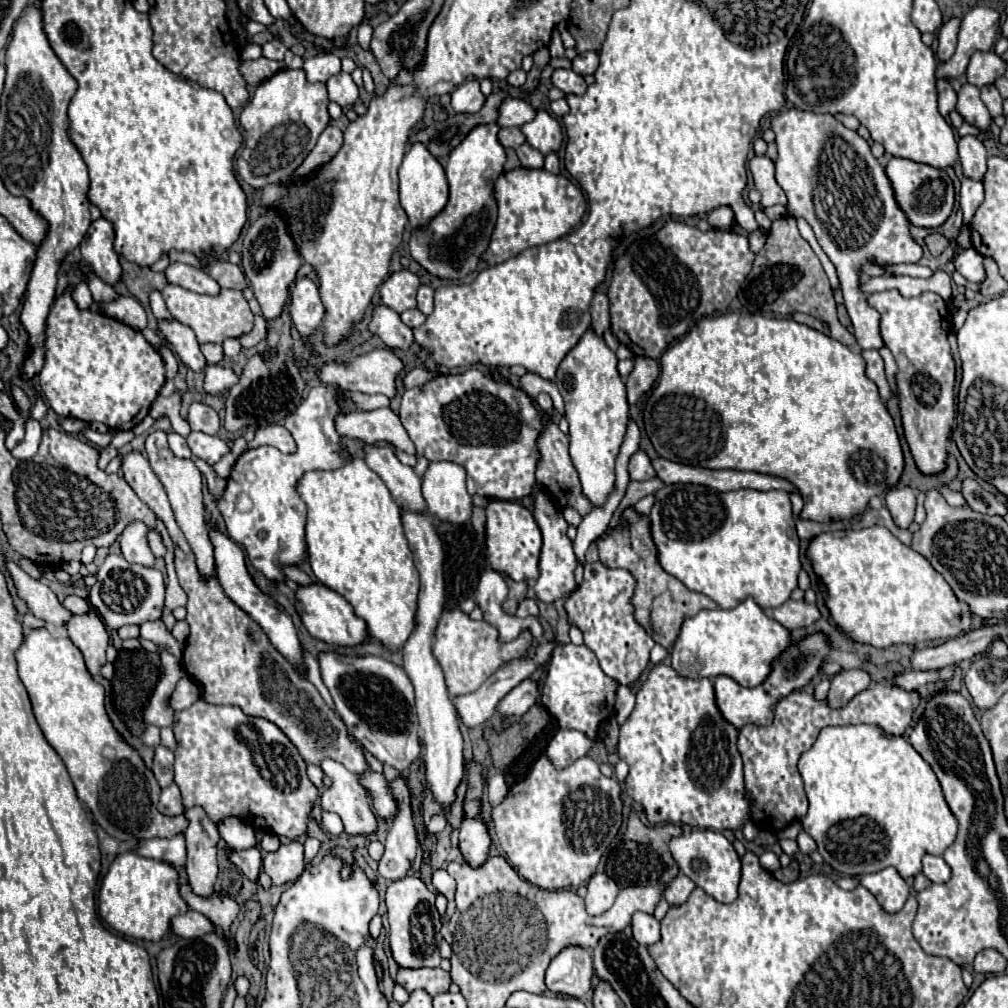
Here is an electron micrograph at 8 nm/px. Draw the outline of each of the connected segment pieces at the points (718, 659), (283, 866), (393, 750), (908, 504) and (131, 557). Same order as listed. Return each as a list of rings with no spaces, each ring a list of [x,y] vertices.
[[[753,598],[743,600],[731,610],[701,610],[685,618],[671,650],[671,666],[683,678],[715,678],[719,674],[733,678],[741,686],[759,686],[771,670],[771,660],[791,644],[789,630],[771,620]]]
[[[293,840],[289,844],[281,844],[281,848],[275,852],[267,852],[267,856],[263,858],[263,868],[271,876],[275,886],[295,882],[305,868],[303,844]]]
[[[323,652],[319,656],[321,676],[329,688],[337,712],[347,730],[373,754],[379,762],[389,764],[397,772],[407,772],[421,754],[419,720],[413,700],[413,684],[401,666],[377,656],[339,656]]]
[[[909,486],[891,488],[887,492],[887,508],[897,526],[909,528],[915,514],[915,490]]]
[[[131,522],[119,536],[121,554],[127,562],[135,562],[141,566],[153,566],[155,556],[147,544],[149,528],[143,522]]]

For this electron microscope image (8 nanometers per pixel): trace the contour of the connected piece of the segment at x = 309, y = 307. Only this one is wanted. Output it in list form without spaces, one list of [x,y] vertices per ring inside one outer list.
[[[309,278],[297,280],[291,294],[291,320],[301,334],[311,334],[323,320],[323,302],[317,284]]]

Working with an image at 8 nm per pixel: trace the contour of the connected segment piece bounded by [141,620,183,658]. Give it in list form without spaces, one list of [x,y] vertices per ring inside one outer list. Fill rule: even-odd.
[[[155,620],[155,622],[141,624],[141,638],[155,642],[159,646],[159,650],[169,648],[169,652],[173,656],[177,656],[177,658],[183,656],[183,646],[181,644],[175,644],[175,638],[167,632],[163,620]]]

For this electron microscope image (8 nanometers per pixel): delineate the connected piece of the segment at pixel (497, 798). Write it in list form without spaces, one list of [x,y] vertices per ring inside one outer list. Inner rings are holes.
[[[495,774],[493,778],[489,778],[487,782],[487,796],[489,796],[489,802],[491,806],[497,806],[505,796],[507,796],[507,784],[505,784],[505,776],[503,774]]]

